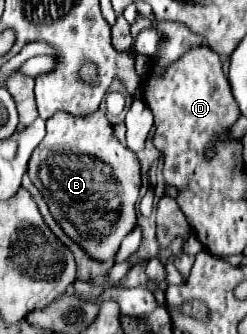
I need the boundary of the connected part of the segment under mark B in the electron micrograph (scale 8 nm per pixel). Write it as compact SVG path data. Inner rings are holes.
M96 110L94 116L86 118L70 116L68 112L58 112L48 118L46 136L32 152L28 174L48 204L54 220L92 260L106 262L114 258L120 242L138 226L136 200L140 196L140 162L136 154L114 136L112 124L102 110Z

